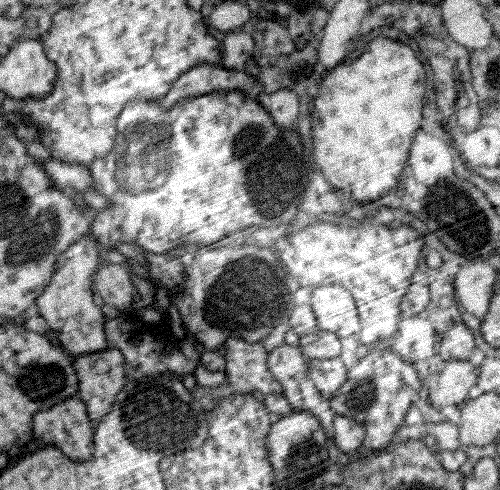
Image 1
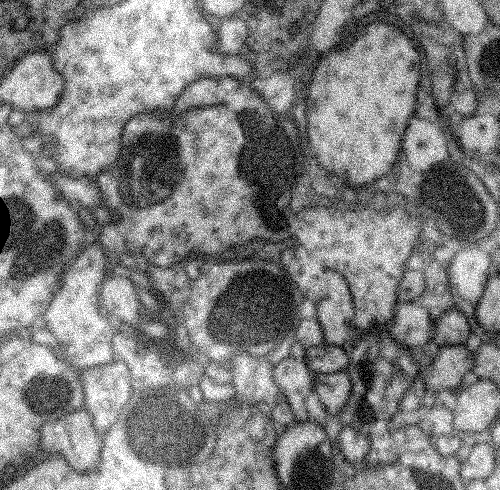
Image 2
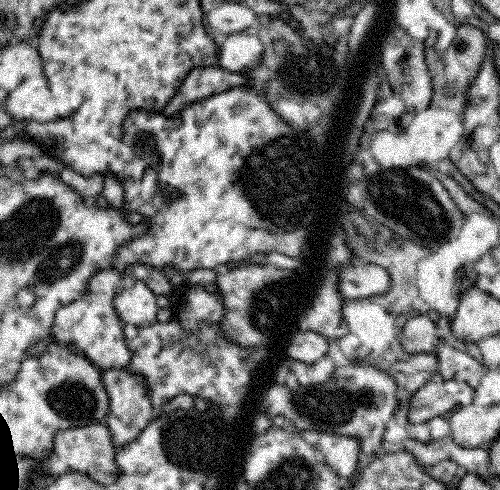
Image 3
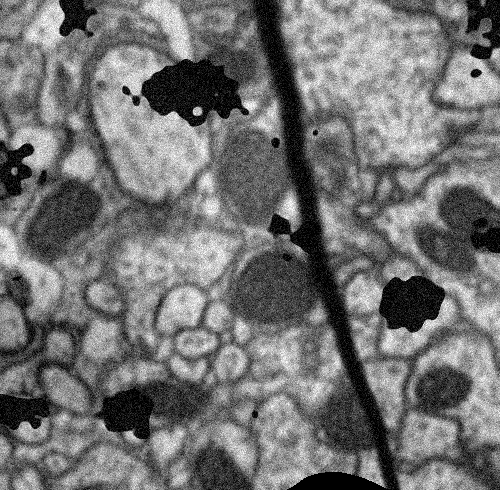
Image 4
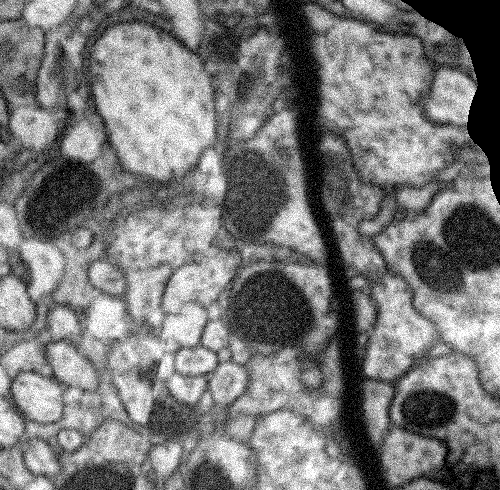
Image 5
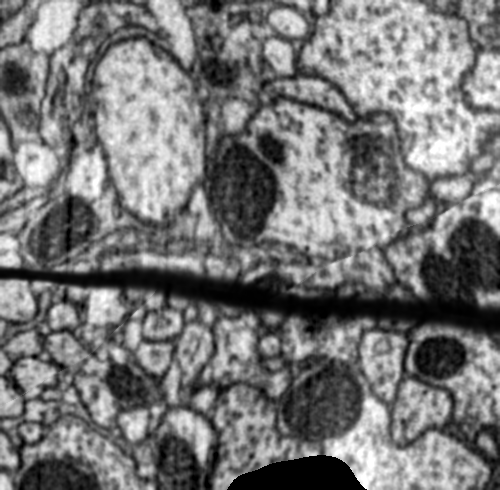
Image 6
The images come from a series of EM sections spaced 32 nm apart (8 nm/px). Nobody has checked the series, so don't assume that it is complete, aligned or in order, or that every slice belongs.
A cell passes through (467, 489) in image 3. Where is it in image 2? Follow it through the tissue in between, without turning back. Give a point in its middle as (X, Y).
(480, 464)

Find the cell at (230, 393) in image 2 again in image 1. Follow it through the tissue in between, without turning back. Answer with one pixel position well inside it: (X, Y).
(206, 379)

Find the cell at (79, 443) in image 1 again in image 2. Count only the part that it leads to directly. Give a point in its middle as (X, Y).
(74, 437)

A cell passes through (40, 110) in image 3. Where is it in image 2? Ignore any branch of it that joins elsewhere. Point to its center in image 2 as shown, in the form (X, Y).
(34, 84)

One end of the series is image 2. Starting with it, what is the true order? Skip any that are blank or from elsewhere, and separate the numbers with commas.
2, 1, 6, 5, 4, 3

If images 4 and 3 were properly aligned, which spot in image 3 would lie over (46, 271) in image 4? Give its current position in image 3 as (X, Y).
(435, 259)

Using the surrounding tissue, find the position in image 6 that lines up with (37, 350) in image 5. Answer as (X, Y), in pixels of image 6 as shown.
(38, 341)

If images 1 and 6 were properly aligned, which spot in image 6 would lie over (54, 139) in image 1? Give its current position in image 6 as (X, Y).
(463, 151)

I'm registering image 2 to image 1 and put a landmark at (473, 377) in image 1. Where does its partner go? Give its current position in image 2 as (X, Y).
(467, 363)

